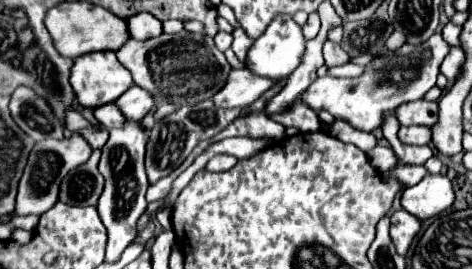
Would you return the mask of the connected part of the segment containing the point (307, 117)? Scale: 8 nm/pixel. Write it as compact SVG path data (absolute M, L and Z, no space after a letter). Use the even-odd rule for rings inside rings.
M300 100L294 104L294 108L290 110L290 114L276 114L276 122L282 122L284 127L296 127L301 132L315 132L321 129L318 113L310 110L308 106L304 106Z

